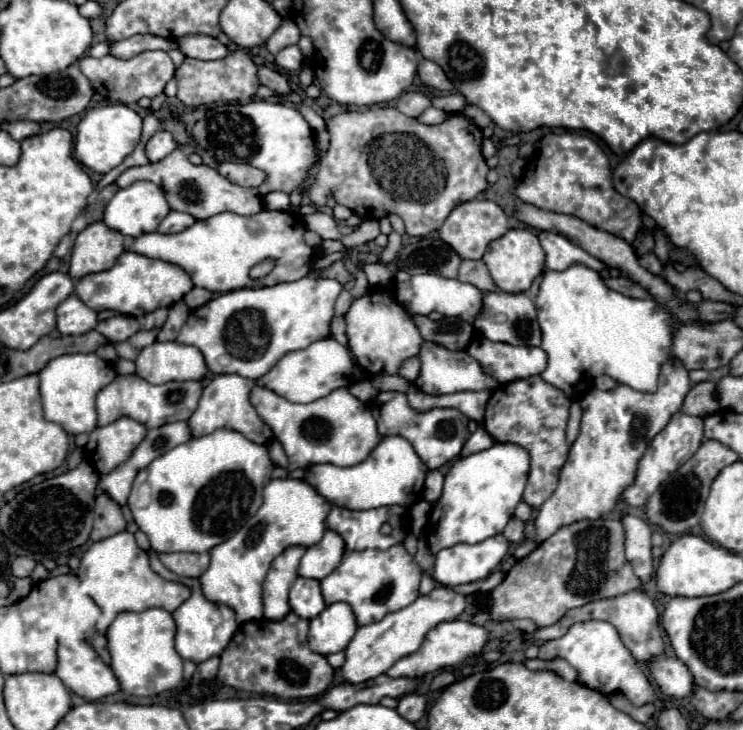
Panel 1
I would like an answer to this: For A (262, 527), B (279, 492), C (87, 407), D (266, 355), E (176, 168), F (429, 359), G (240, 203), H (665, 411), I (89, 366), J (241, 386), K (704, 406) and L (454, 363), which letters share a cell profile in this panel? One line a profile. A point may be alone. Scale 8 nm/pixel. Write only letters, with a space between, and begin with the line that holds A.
A B
C I
D
E G
F L
H
J
K

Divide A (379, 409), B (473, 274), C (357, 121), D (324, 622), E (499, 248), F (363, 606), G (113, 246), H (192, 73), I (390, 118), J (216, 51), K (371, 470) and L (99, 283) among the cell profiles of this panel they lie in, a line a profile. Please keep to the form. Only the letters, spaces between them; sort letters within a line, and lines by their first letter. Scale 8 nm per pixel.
A
B
C I
D
E
F
G
H
J
K
L

